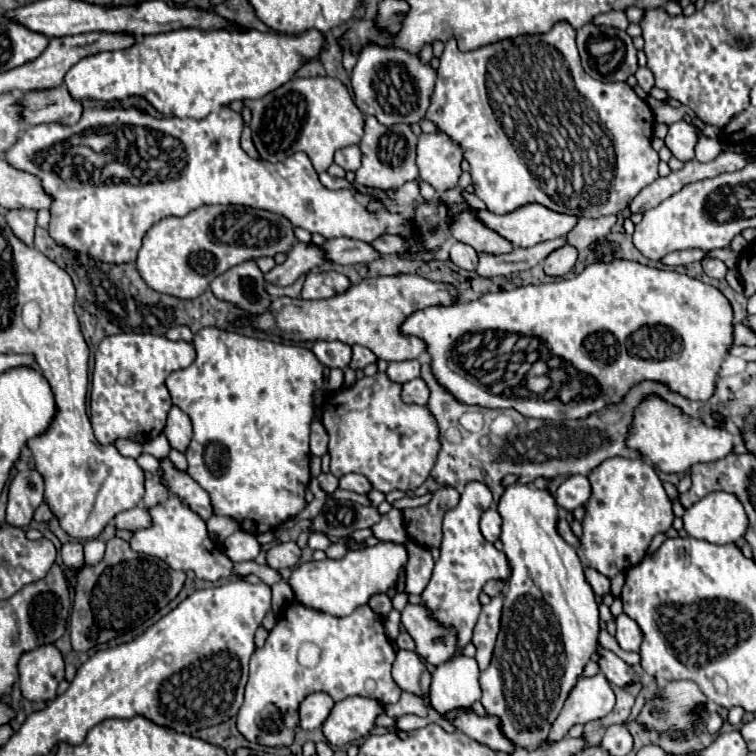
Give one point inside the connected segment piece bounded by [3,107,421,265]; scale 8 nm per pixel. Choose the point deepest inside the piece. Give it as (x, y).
(200, 162)

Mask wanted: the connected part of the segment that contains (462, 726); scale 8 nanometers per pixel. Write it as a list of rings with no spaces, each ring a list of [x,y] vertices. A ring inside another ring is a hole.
[[[455,709],[449,715],[445,715],[445,719],[449,719],[459,731],[463,731],[465,735],[469,735],[471,739],[479,741],[481,745],[493,749],[493,751],[513,751],[513,743],[509,743],[509,739],[505,739],[497,727],[497,719],[493,717],[479,717],[467,709]]]

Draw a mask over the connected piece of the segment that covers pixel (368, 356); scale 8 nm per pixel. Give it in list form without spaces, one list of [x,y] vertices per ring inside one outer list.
[[[353,345],[353,359],[351,359],[351,367],[353,369],[363,369],[369,363],[375,363],[377,357],[371,349],[363,347],[363,345]]]

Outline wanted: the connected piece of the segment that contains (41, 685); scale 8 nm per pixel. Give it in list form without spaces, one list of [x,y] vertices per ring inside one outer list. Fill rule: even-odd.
[[[41,645],[33,651],[27,651],[19,659],[19,685],[21,693],[29,701],[53,701],[57,685],[63,679],[63,655],[55,645]]]

